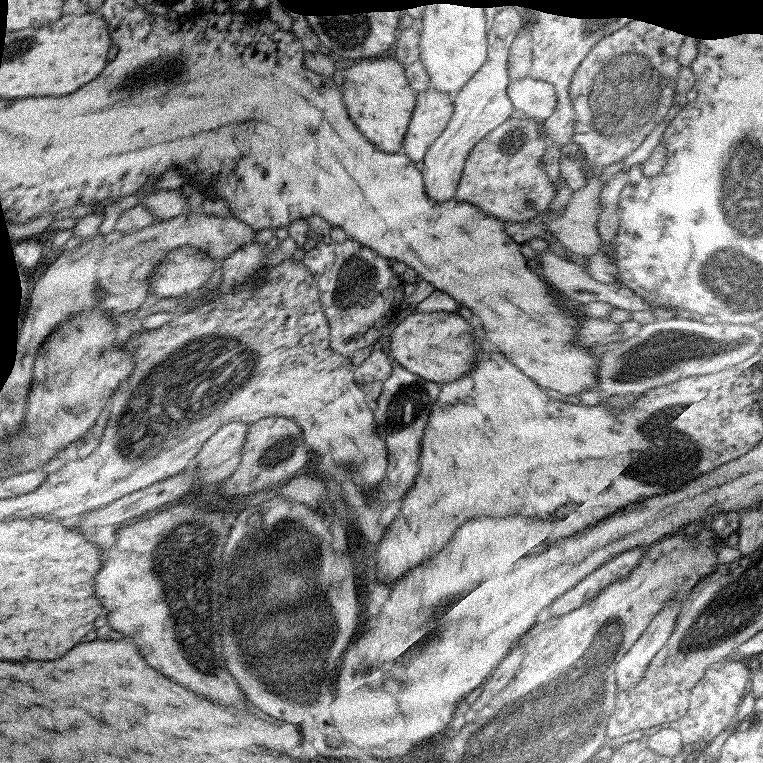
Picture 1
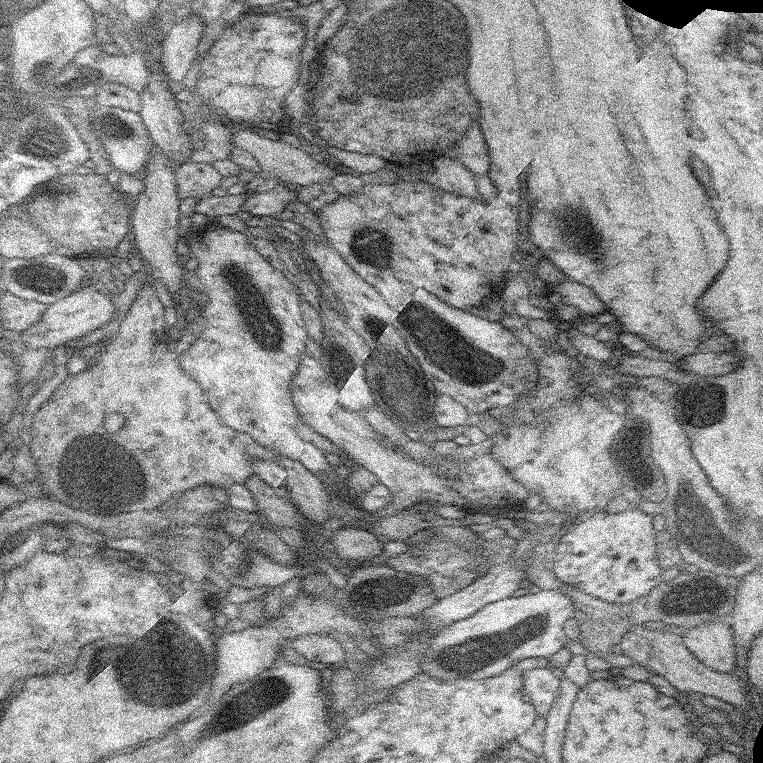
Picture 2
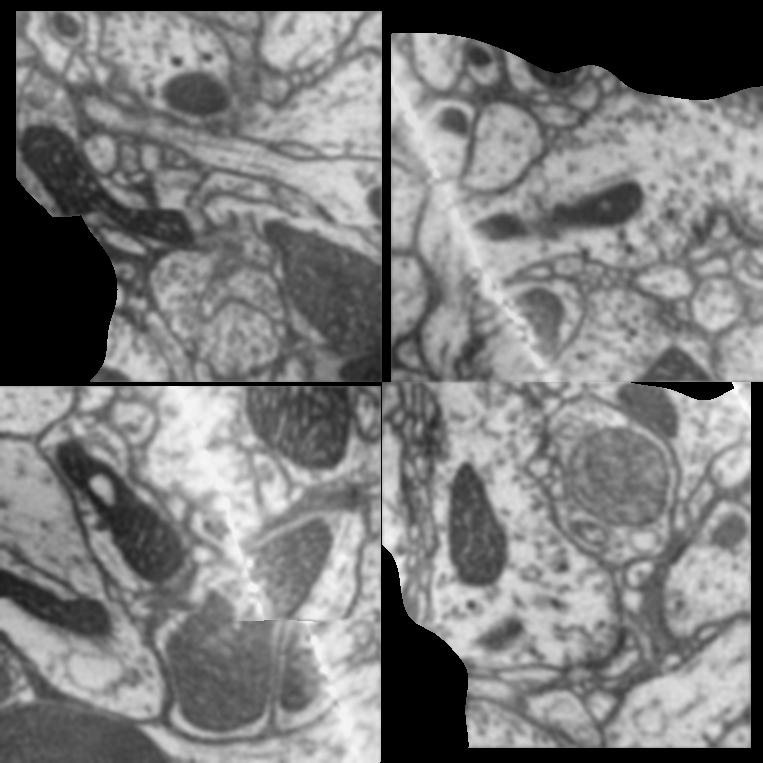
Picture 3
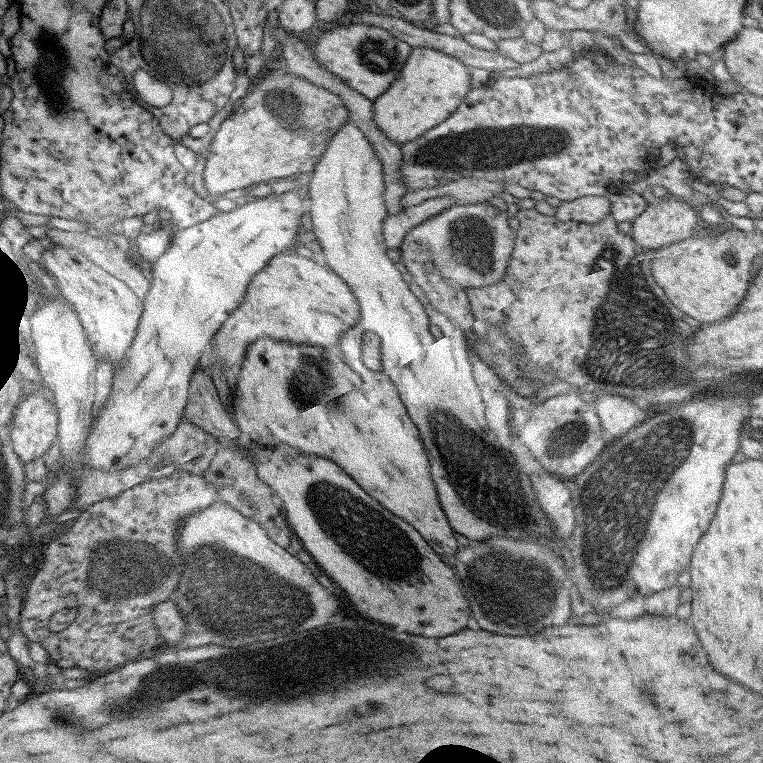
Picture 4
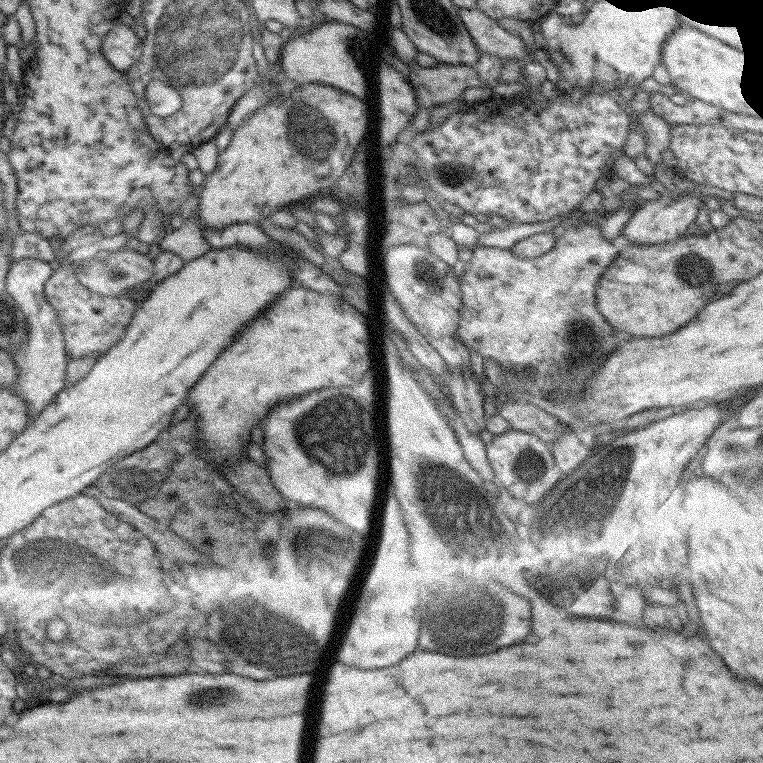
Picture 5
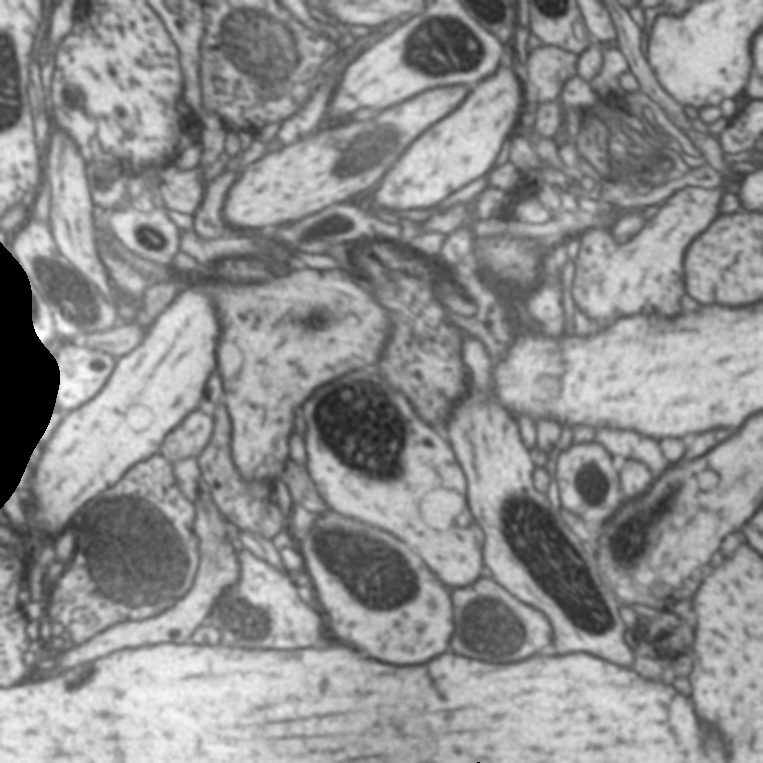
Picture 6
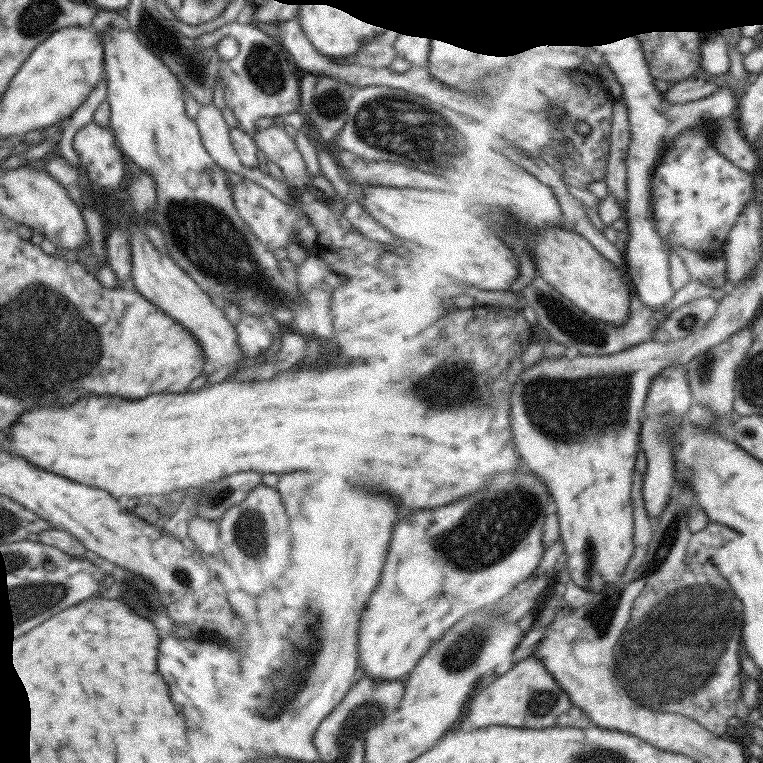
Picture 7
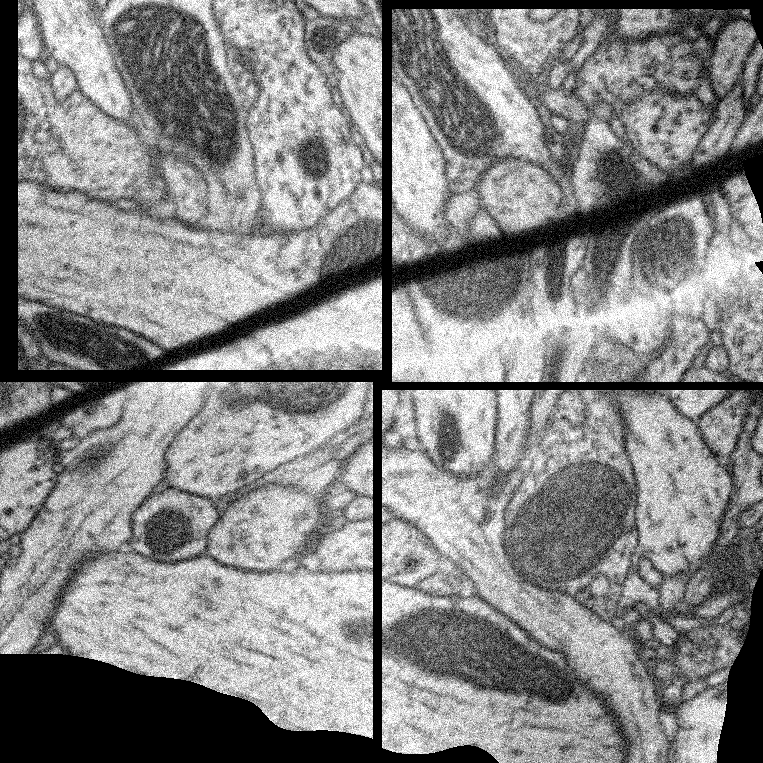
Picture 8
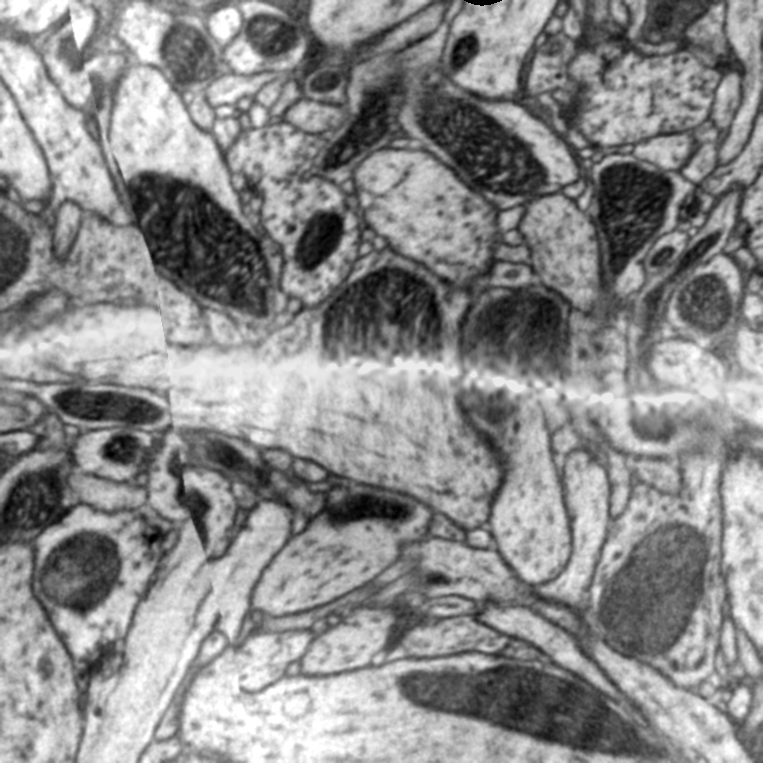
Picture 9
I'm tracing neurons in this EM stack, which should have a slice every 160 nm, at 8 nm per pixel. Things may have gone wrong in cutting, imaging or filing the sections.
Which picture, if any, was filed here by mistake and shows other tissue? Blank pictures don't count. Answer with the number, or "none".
2

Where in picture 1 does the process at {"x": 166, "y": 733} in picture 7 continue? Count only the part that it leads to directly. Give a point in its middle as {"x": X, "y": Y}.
{"x": 9, "y": 592}

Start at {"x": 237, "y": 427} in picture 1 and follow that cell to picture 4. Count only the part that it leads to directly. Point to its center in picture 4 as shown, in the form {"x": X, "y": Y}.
{"x": 617, "y": 414}

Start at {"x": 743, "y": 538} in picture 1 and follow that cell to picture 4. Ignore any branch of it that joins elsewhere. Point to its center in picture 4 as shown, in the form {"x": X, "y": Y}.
{"x": 36, "y": 425}

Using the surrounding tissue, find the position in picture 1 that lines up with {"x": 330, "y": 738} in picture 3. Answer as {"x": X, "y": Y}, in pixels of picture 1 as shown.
{"x": 161, "y": 690}

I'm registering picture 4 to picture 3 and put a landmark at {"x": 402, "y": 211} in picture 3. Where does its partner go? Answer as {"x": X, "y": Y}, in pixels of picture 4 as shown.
{"x": 314, "y": 124}

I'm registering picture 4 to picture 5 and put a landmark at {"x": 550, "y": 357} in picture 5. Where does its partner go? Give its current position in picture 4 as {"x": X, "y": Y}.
{"x": 600, "y": 324}

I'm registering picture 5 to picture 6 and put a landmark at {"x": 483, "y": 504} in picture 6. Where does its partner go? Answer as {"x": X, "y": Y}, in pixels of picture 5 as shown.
{"x": 417, "y": 504}

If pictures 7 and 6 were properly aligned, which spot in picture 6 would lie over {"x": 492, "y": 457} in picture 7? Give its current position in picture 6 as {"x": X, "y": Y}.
{"x": 377, "y": 379}

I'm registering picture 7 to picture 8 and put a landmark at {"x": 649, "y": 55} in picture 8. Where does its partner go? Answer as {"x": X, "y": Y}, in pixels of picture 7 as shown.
{"x": 672, "y": 141}

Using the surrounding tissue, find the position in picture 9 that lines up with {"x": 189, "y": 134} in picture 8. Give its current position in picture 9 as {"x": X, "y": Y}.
{"x": 201, "y": 275}

